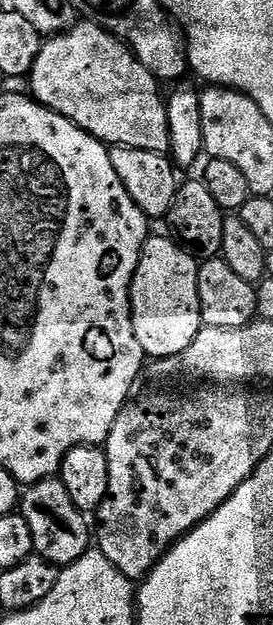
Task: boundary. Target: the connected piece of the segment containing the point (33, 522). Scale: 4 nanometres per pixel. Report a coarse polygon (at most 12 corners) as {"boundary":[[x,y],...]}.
{"boundary":[[59,478],[27,484],[33,552],[69,567],[90,549],[85,512]]}

